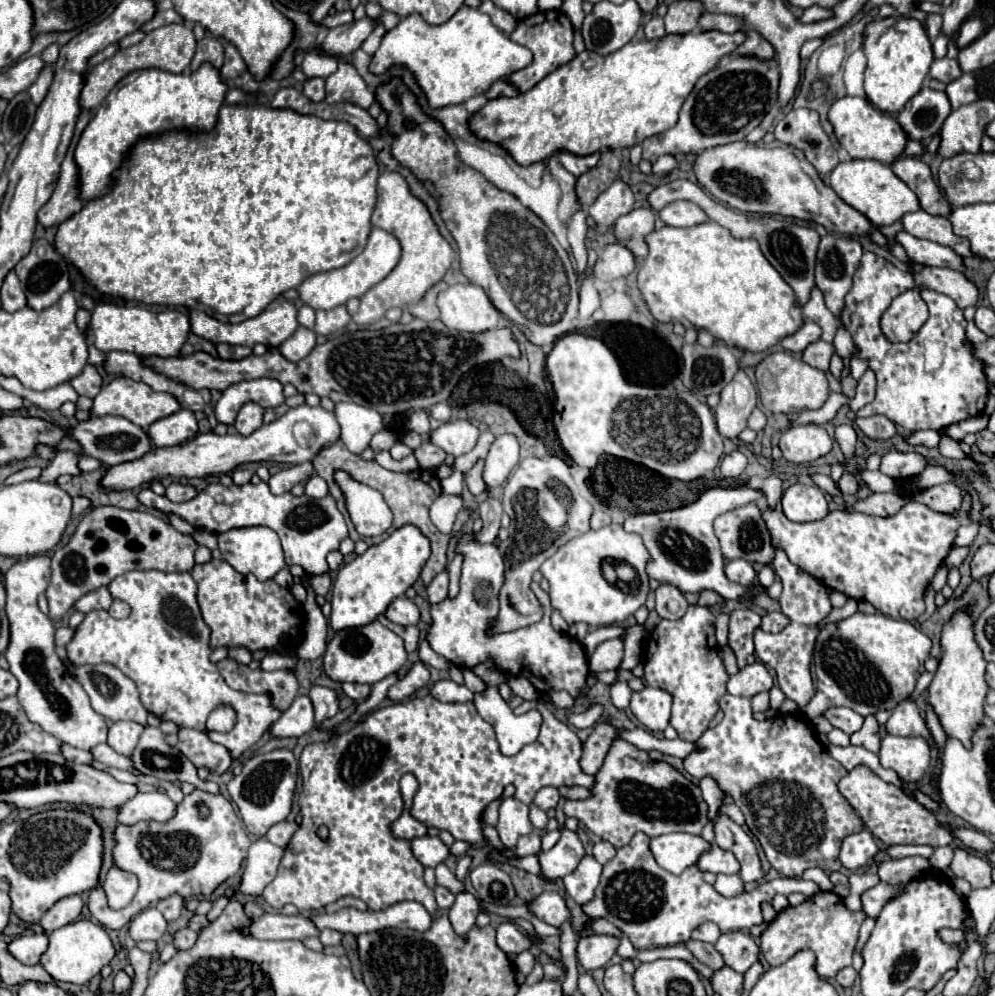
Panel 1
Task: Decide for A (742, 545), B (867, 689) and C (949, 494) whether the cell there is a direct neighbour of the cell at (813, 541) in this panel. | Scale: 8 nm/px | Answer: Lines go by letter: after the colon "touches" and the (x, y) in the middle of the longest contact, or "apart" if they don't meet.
A: touches (767, 529)
B: touches (894, 617)
C: touches (934, 509)

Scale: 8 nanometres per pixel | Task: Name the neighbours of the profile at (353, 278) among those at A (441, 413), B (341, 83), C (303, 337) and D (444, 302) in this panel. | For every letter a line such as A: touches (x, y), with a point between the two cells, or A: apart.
A: apart
B: apart
C: apart
D: apart

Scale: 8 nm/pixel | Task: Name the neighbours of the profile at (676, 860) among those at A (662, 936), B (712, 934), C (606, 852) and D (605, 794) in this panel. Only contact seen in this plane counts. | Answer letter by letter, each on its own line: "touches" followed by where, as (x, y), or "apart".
A: touches (663, 867)
B: apart
C: apart
D: touches (675, 832)

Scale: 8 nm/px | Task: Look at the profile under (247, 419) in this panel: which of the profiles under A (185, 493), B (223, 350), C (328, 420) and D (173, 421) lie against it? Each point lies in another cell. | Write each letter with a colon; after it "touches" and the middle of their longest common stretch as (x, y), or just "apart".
A: apart
B: apart
C: touches (250, 433)
D: apart

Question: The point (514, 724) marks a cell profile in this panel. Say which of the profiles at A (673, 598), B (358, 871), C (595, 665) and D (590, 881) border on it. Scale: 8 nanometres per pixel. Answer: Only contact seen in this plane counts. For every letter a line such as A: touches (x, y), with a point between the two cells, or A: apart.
A: apart
B: touches (516, 714)
C: apart
D: apart

